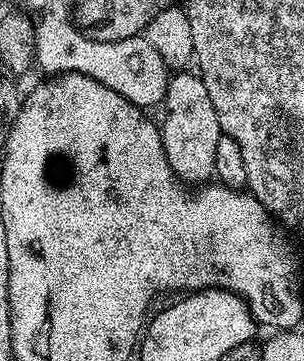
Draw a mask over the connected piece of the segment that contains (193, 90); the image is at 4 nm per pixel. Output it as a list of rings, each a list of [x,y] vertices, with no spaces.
[[[178,72],[167,81],[164,107],[166,115],[160,118],[164,156],[179,180],[187,184],[206,184],[214,178],[216,144],[224,137],[216,108],[208,97],[201,77],[194,72]]]

